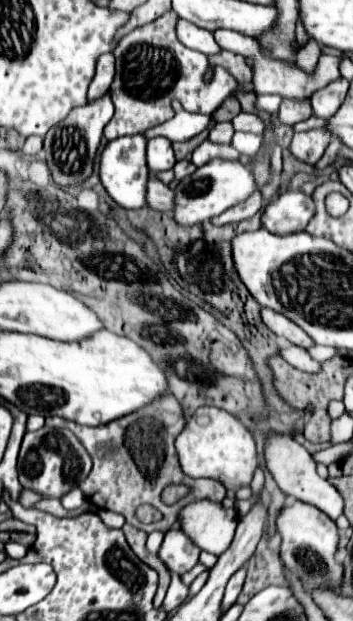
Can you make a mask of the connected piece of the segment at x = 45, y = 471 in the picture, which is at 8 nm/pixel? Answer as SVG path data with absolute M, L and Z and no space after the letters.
M40 428L36 432L26 432L18 456L18 474L22 488L30 488L46 498L60 498L68 490L76 488L80 480L88 476L92 460L82 446L82 442L68 428Z

